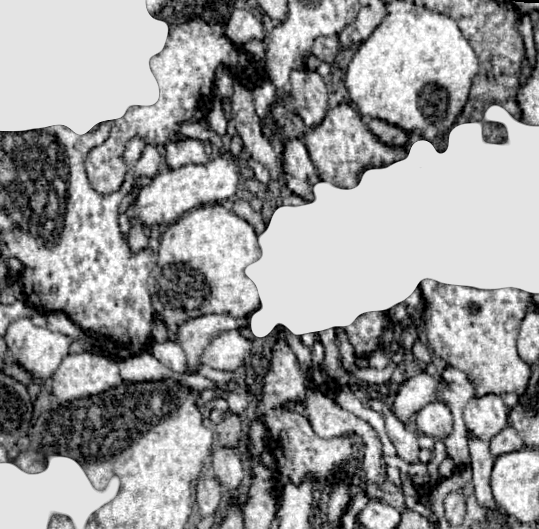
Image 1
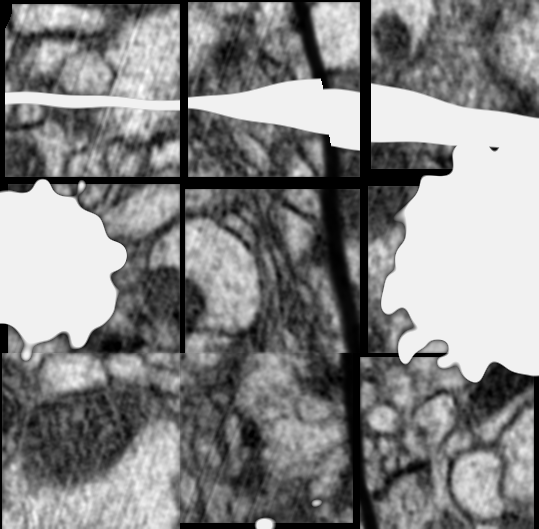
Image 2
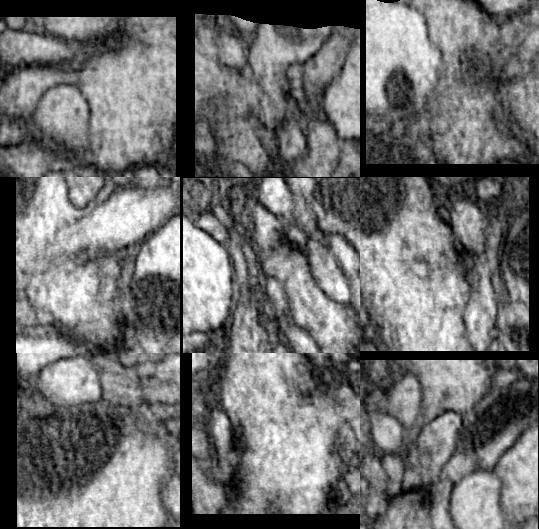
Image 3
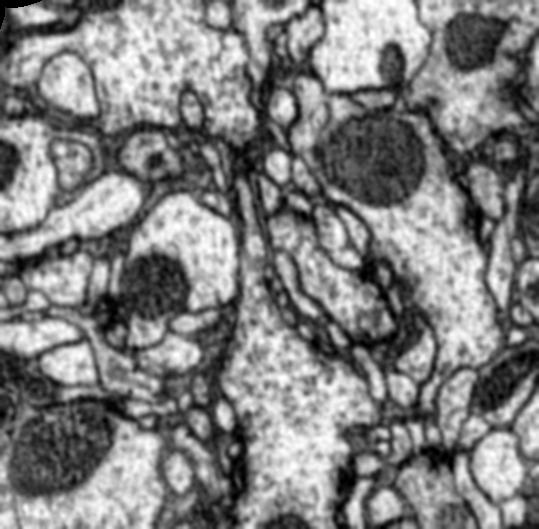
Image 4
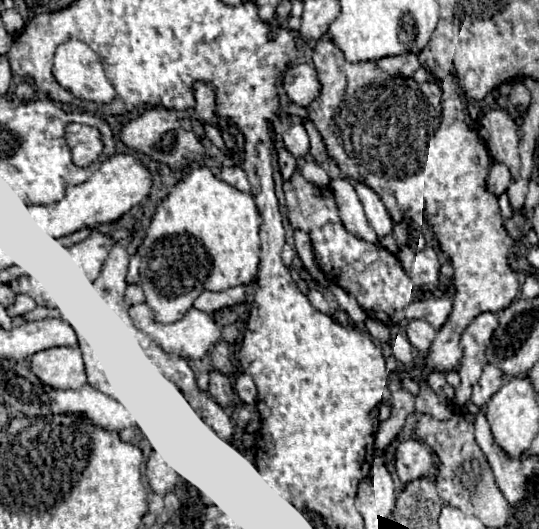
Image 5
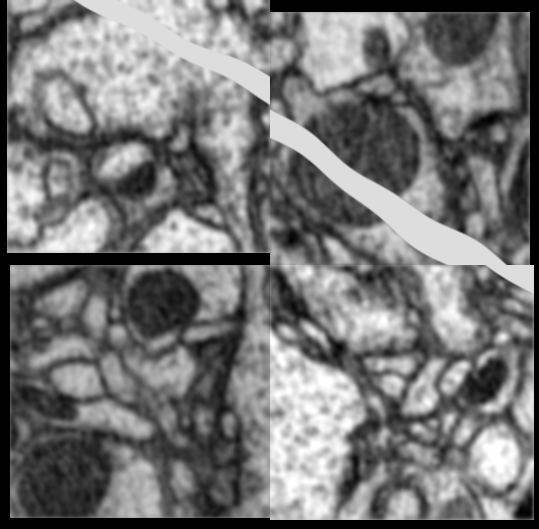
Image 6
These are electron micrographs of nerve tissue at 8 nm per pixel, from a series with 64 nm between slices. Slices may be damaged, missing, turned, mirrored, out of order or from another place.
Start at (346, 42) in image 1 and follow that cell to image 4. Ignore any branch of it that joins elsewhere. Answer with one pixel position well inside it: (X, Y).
(303, 33)

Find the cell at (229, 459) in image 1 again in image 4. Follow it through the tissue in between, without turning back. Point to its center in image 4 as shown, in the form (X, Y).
(198, 420)

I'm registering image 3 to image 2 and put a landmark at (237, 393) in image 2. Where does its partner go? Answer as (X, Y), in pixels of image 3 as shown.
(226, 393)

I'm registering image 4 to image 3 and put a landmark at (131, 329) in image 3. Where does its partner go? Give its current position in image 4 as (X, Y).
(127, 310)

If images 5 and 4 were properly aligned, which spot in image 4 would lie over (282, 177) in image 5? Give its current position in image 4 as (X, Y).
(264, 202)

